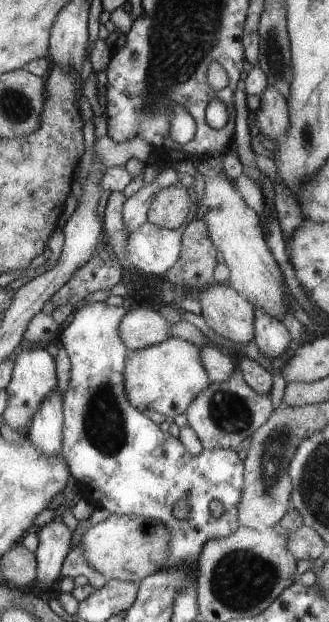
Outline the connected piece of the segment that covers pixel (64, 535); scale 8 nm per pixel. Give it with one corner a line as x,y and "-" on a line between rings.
55,519
35,531
38,535
38,547
34,553
37,559
37,579
33,584
47,590
54,582
62,578
61,567
69,555
74,532
64,522

